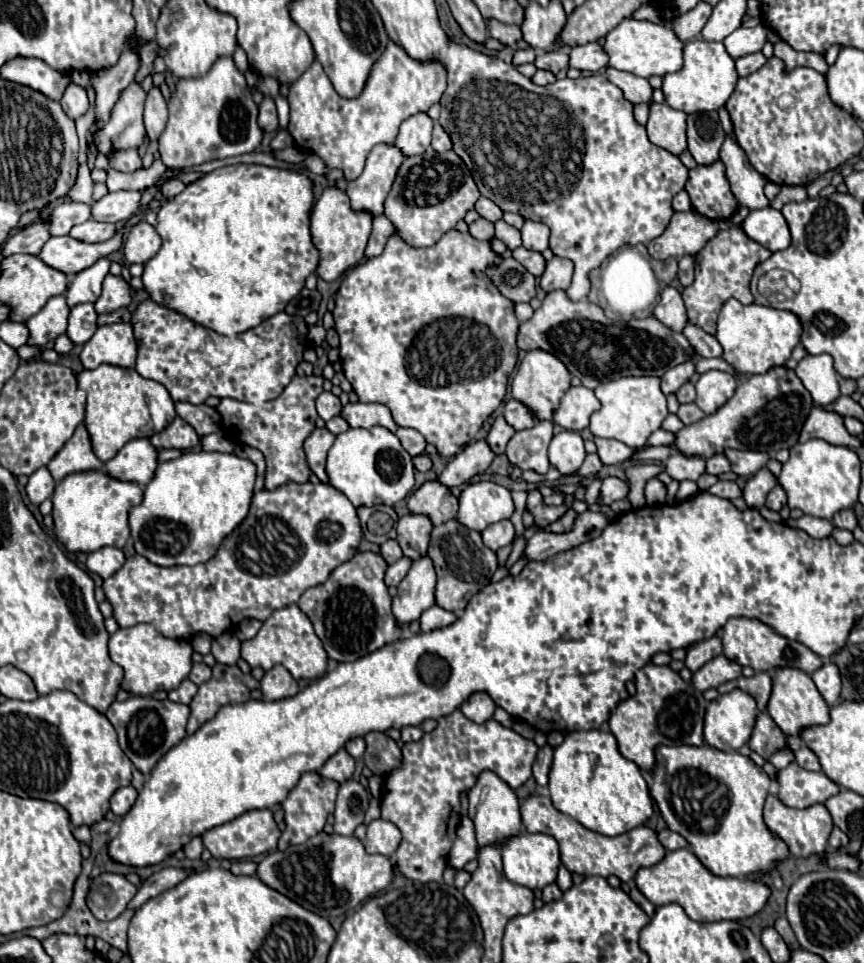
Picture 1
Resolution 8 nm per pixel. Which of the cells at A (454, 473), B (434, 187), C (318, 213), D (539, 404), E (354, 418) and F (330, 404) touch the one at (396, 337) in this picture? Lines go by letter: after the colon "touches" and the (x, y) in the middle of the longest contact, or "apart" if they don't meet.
A: touches (461, 449)
B: touches (422, 246)
C: touches (353, 267)
D: touches (511, 375)
E: touches (385, 406)
F: apart

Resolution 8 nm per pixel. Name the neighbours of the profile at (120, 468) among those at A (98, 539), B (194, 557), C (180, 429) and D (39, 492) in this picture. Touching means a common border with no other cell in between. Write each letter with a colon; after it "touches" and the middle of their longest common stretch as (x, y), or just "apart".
A: touches (121, 479)
B: touches (153, 477)
C: touches (153, 444)
D: apart

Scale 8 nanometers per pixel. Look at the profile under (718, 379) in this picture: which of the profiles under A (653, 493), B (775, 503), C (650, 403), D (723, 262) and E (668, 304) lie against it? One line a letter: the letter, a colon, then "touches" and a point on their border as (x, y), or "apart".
A: apart
B: apart
C: apart
D: apart
E: apart

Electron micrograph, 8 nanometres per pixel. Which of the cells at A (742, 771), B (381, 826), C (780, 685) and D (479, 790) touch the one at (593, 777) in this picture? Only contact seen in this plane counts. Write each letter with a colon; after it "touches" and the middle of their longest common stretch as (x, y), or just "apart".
A: touches (650, 793)
B: apart
C: apart
D: apart

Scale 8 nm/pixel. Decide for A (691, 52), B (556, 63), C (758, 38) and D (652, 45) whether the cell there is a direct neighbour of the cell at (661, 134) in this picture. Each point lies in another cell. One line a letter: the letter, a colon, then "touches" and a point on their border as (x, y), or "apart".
A: touches (676, 108)
B: apart
C: apart
D: apart

